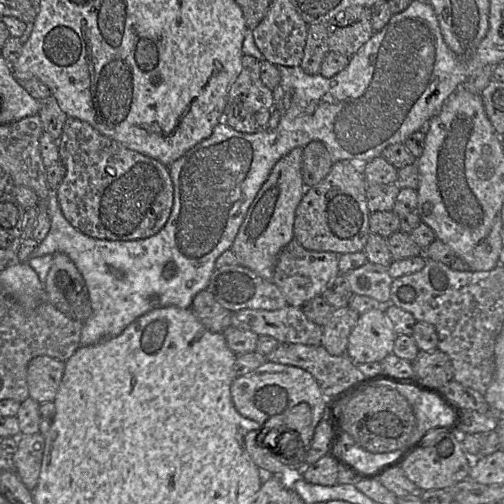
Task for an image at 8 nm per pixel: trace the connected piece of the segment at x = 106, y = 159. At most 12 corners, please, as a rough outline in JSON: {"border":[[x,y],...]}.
{"border":[[68,117],[64,217],[93,238],[157,234],[169,166]]}

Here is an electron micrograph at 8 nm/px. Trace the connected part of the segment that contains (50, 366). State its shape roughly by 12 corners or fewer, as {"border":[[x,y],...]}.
{"border":[[40,355],[27,366],[29,396],[52,402],[65,362]]}

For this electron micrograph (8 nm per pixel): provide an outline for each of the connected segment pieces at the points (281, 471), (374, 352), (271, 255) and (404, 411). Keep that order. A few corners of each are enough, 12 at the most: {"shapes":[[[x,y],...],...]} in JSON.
{"shapes":[[[259,430],[245,436],[245,448],[265,475],[278,477],[285,488],[302,476],[257,441]],[[384,309],[360,315],[348,339],[354,363],[381,362],[397,337]],[[303,148],[276,162],[230,249],[272,280],[306,190]],[[372,380],[333,404],[336,434],[371,453],[410,444],[402,394]]]}

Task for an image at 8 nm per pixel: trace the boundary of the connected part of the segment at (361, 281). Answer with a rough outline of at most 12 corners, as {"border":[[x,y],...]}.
{"border":[[366,262],[343,274],[354,294],[390,303],[388,267]]}

